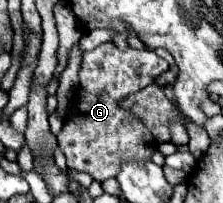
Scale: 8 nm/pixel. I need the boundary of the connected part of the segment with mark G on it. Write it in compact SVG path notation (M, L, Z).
M103 43L93 51L83 53L79 69L79 99L57 135L59 147L67 157L67 167L85 171L95 181L105 181L119 173L123 159L149 159L157 149L157 141L141 119L121 107L121 101L151 85L155 77L167 69L169 63L151 49L119 49L115 43Z

